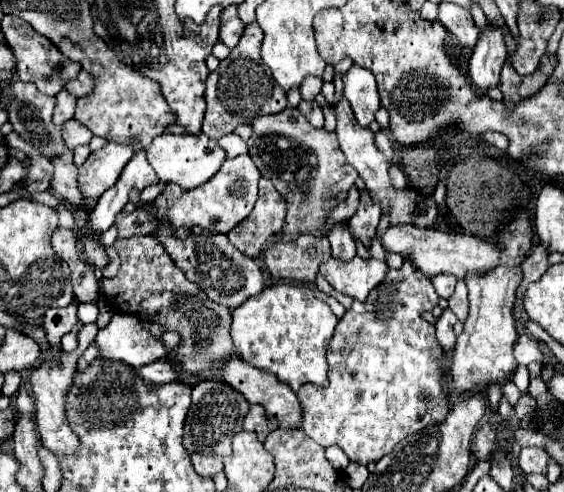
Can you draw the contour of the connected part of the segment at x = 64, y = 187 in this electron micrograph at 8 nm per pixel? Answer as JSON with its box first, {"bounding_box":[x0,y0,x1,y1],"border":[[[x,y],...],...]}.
{"bounding_box":[51,149,87,207],"border":[[[65,149],[65,153],[61,155],[61,161],[53,161],[53,165],[55,165],[55,175],[51,179],[53,191],[69,205],[85,207],[87,203],[85,203],[83,193],[79,189],[79,181],[77,181],[79,173],[73,163],[73,151]]]}

